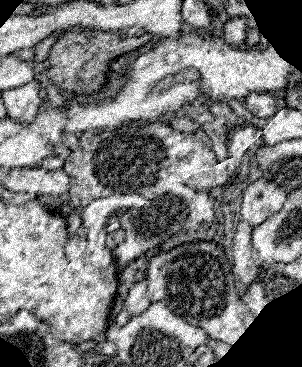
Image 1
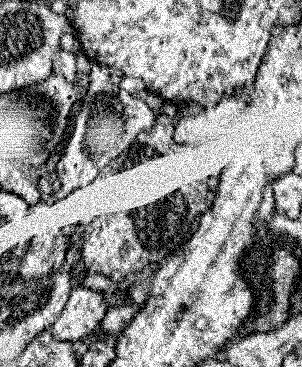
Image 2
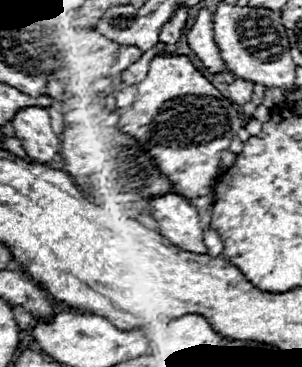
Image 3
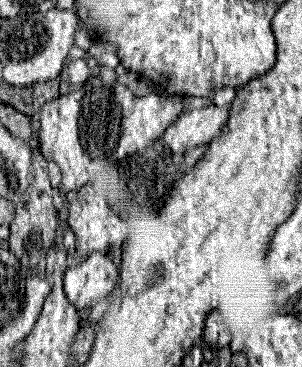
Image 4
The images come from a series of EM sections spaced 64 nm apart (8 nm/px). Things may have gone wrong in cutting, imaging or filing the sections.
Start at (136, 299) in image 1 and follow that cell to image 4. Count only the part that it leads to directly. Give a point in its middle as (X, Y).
(79, 72)

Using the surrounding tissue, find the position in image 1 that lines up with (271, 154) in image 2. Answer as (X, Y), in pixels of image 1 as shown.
(10, 140)

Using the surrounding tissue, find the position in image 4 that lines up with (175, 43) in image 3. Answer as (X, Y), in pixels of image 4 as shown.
(30, 129)

